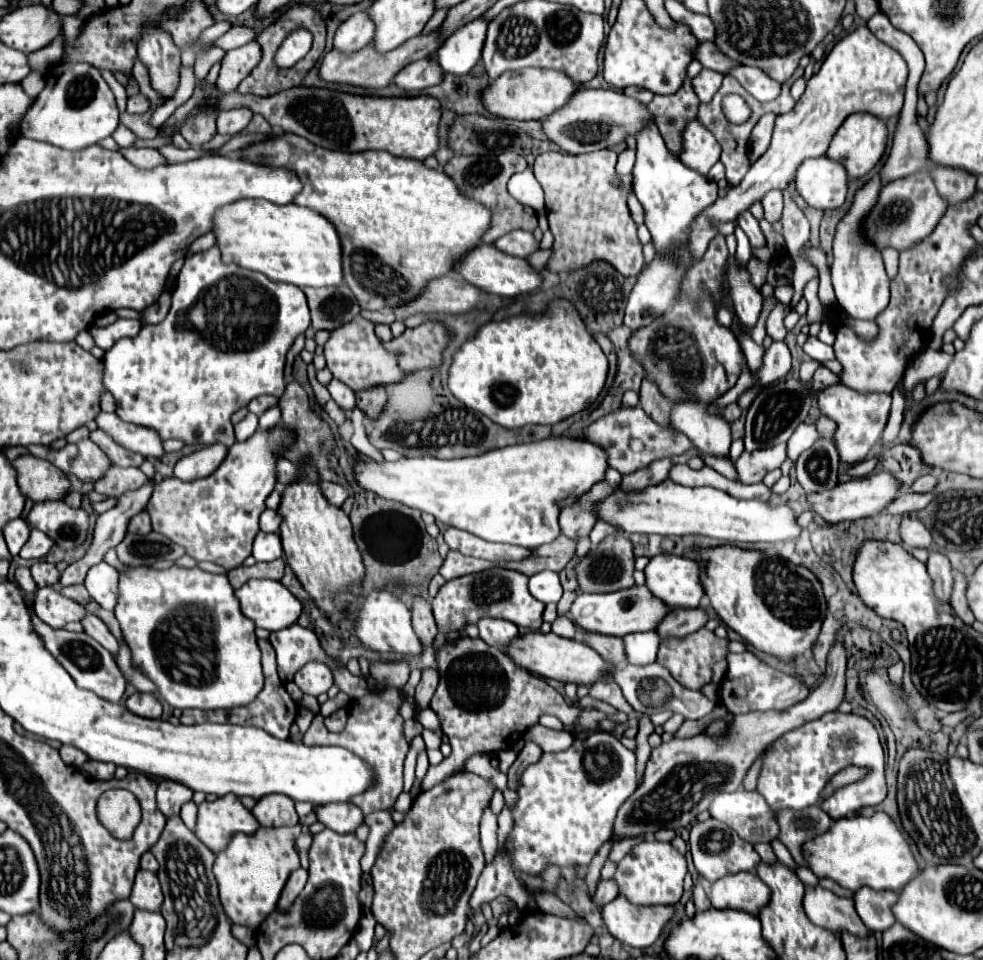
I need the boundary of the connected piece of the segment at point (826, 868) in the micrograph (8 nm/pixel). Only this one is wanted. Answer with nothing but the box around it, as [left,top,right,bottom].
[803,811,917,891]

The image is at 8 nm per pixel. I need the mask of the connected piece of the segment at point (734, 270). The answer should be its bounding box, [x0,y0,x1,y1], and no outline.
[727,255,763,327]

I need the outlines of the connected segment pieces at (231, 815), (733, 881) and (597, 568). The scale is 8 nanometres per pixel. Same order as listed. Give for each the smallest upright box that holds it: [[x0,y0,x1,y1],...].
[[195,795,259,853],[711,873,769,915],[575,533,635,593]]

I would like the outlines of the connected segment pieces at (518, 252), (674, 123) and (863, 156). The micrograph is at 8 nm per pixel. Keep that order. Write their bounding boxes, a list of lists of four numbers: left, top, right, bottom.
[[495,231,539,257],[647,79,699,157],[827,113,887,179]]

